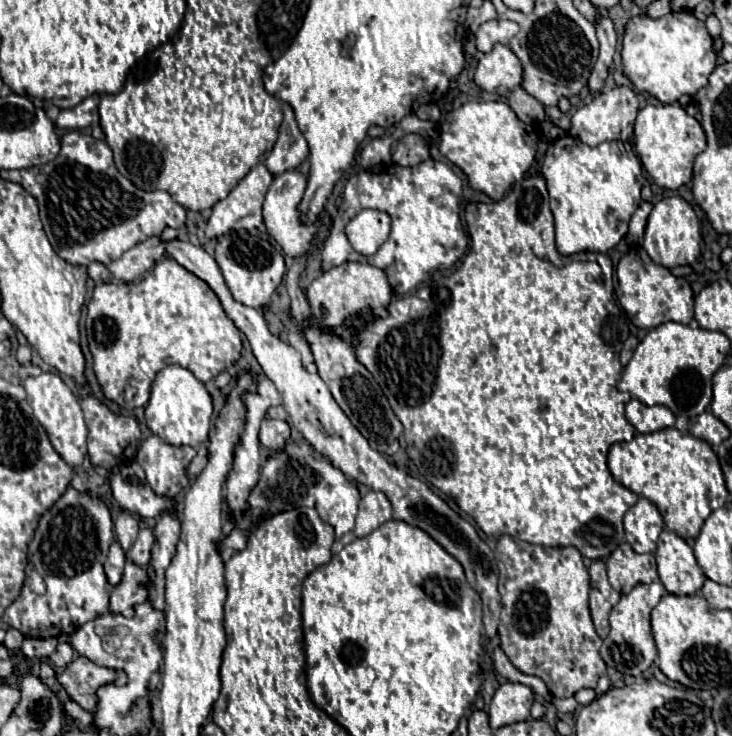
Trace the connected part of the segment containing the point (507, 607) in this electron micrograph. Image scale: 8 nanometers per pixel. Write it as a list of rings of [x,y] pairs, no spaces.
[[[501,536],[495,548],[499,564],[499,594],[501,594],[501,622],[499,638],[507,658],[525,674],[539,676],[555,698],[569,698],[583,688],[595,688],[599,676],[605,674],[605,662],[599,656],[603,640],[593,628],[589,614],[589,572],[577,548],[549,548],[523,542],[515,536]]]

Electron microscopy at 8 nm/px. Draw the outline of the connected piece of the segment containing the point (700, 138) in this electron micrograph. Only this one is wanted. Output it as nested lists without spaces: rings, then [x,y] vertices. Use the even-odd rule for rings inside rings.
[[[649,104],[639,110],[635,120],[635,152],[657,186],[677,190],[679,186],[687,184],[693,176],[693,160],[703,150],[705,132],[701,124],[679,104]]]

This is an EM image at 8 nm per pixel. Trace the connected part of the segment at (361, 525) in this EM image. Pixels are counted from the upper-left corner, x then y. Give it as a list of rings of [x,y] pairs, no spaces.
[[[369,490],[361,500],[359,500],[359,514],[355,522],[355,536],[367,536],[375,528],[379,528],[383,522],[391,518],[391,502],[383,492]]]

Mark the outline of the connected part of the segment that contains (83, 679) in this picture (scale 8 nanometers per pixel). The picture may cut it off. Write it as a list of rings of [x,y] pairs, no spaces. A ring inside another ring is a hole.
[[[77,656],[67,664],[65,672],[59,676],[59,682],[83,710],[93,714],[97,710],[97,688],[105,684],[123,686],[127,684],[127,676],[121,670],[103,668],[85,656]]]

